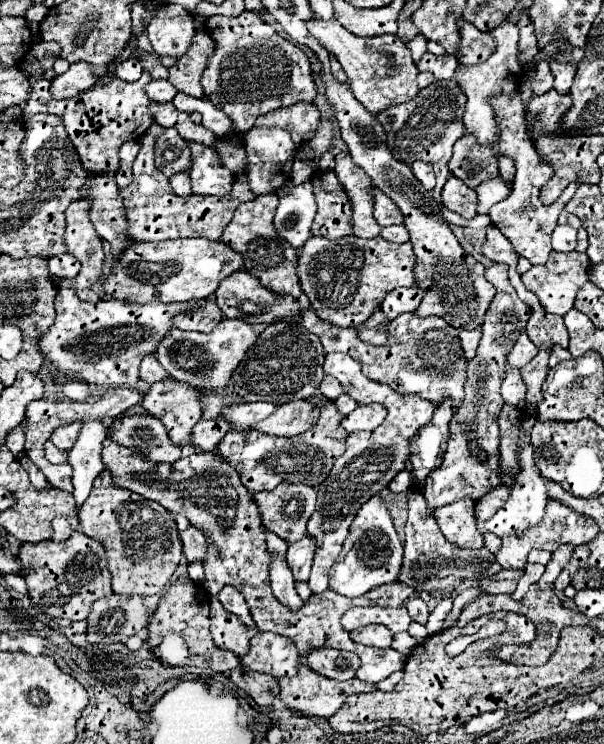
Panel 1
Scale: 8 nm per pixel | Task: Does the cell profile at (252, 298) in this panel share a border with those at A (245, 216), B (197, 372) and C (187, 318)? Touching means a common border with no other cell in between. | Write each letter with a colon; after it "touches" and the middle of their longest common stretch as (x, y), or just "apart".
A: touches (268, 287)
B: touches (241, 319)
C: touches (220, 309)

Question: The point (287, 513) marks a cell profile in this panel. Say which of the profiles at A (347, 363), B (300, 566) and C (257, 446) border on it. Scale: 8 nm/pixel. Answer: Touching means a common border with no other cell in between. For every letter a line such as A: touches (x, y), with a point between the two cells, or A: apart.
A: touches (313, 511)
B: touches (297, 540)
C: touches (286, 482)

